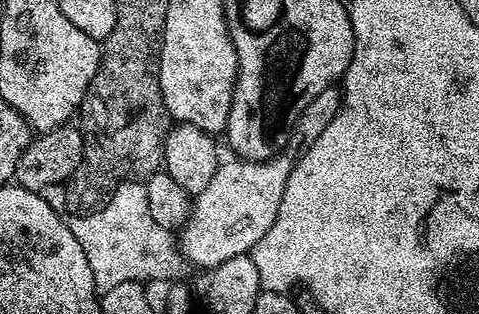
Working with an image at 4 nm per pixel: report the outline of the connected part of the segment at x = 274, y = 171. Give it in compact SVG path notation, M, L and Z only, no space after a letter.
M336 86L323 89L323 93L319 93L319 97L315 97L311 101L311 105L307 105L297 118L297 124L289 132L289 142L283 148L284 153L278 153L272 159L264 159L258 163L250 159L229 157L226 163L224 160L218 166L215 177L211 177L207 189L200 191L192 200L189 219L185 222L184 227L180 228L179 246L182 256L186 260L190 259L197 267L212 269L223 261L231 261L231 257L248 255L252 252L253 246L265 236L267 229L271 229L271 225L279 213L279 205L283 201L283 189L287 185L290 173L293 172L294 157L300 156L306 147L310 147L315 142L319 133L323 133L323 129L327 129L327 125L339 113L342 98L342 92Z

